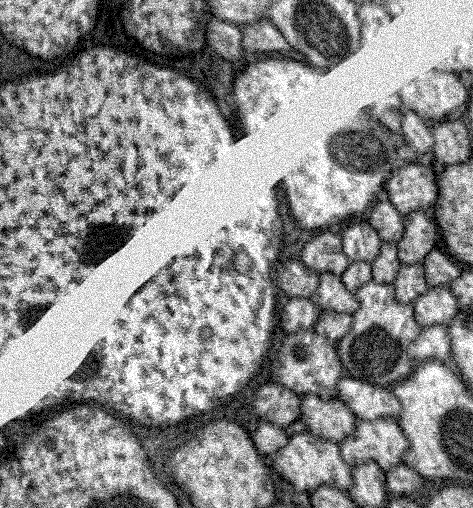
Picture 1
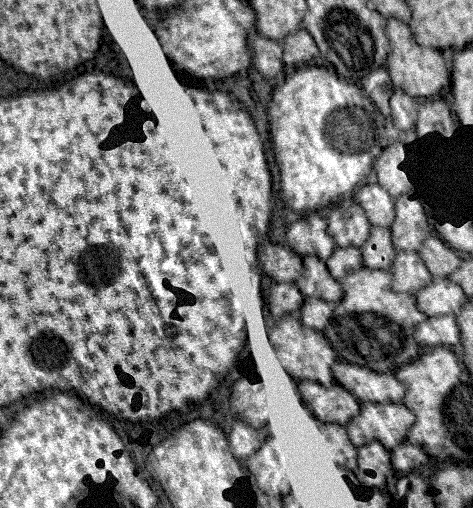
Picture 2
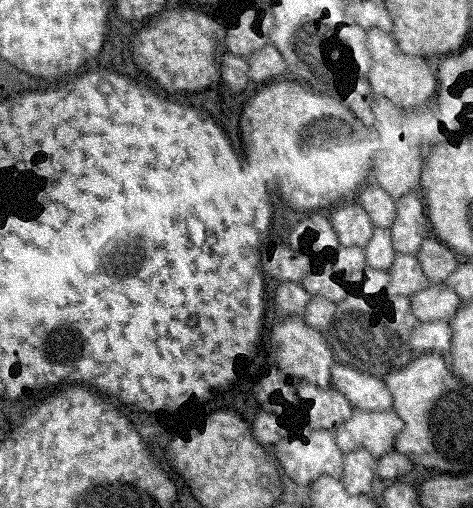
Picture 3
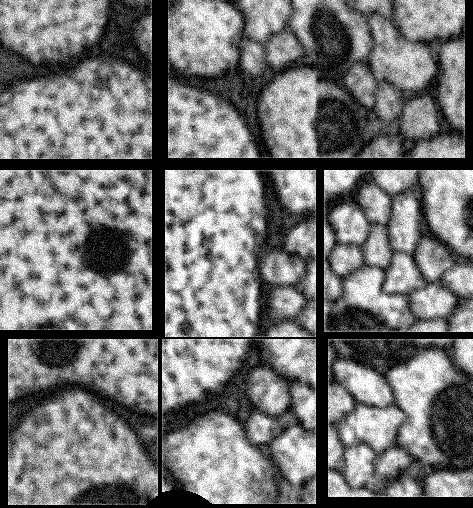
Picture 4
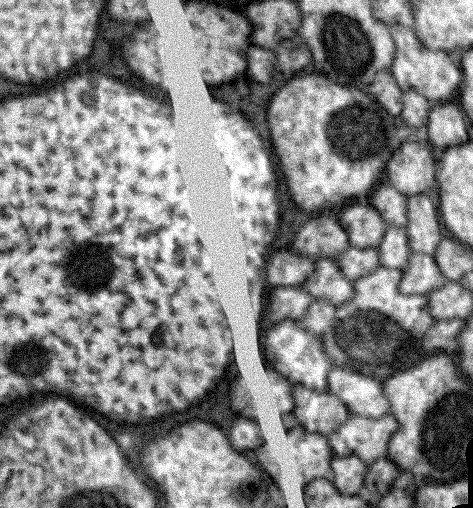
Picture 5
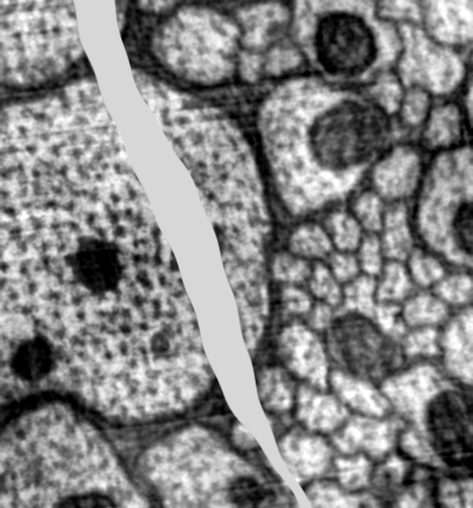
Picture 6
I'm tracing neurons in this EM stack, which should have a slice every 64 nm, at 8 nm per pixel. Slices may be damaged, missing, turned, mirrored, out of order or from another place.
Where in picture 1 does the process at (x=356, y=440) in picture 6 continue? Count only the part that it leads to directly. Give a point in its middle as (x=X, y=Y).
(x=381, y=441)

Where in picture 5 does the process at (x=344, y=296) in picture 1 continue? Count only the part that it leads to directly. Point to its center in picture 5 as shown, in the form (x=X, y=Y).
(x=327, y=284)

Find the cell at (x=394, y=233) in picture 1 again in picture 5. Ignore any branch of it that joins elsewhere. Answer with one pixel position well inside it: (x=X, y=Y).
(x=392, y=205)

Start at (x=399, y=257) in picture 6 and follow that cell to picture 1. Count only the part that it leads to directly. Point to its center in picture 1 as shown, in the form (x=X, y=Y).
(x=420, y=235)

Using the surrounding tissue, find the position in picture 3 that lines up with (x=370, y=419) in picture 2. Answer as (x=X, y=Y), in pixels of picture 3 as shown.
(x=361, y=424)

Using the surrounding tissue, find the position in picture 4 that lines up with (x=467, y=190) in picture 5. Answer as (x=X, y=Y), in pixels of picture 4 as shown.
(x=449, y=190)

